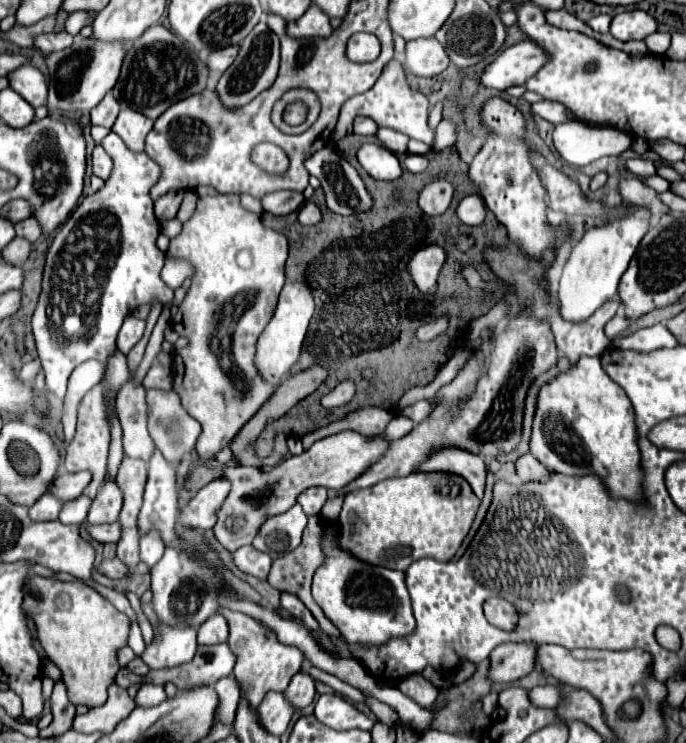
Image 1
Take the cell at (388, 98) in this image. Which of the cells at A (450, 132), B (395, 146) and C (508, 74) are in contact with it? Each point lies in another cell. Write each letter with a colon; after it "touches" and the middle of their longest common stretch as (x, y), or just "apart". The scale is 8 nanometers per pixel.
A: touches (434, 138)
B: touches (396, 130)
C: apart

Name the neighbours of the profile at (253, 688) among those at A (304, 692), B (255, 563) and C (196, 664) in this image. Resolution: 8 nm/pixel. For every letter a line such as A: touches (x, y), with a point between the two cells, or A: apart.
A: touches (291, 678)
B: apart
C: touches (233, 654)

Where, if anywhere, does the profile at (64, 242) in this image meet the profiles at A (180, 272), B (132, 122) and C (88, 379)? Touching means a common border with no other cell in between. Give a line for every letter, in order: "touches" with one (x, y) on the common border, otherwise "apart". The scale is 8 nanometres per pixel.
A: touches (160, 276)
B: touches (124, 142)
C: touches (93, 358)

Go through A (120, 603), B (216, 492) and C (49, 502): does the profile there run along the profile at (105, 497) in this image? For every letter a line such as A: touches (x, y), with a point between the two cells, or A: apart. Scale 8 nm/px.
A: apart
B: apart
C: apart

